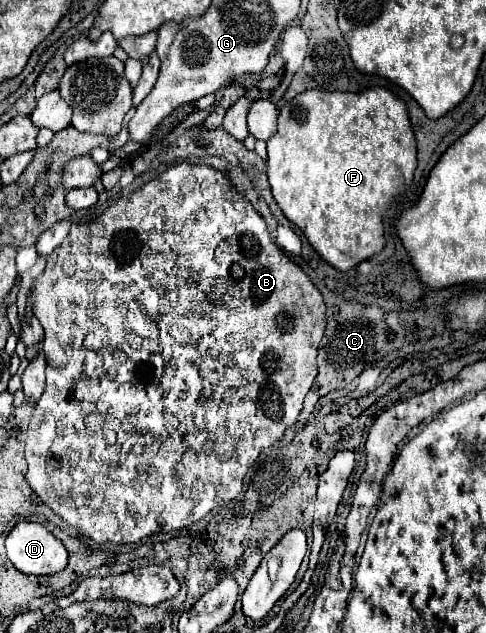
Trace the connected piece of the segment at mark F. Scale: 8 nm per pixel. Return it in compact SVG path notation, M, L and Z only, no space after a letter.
M369 87L359 93L303 91L283 105L277 133L267 141L267 177L277 205L303 231L313 249L339 271L349 271L383 251L383 215L395 197L411 187L415 167L415 133L407 105L385 87Z

